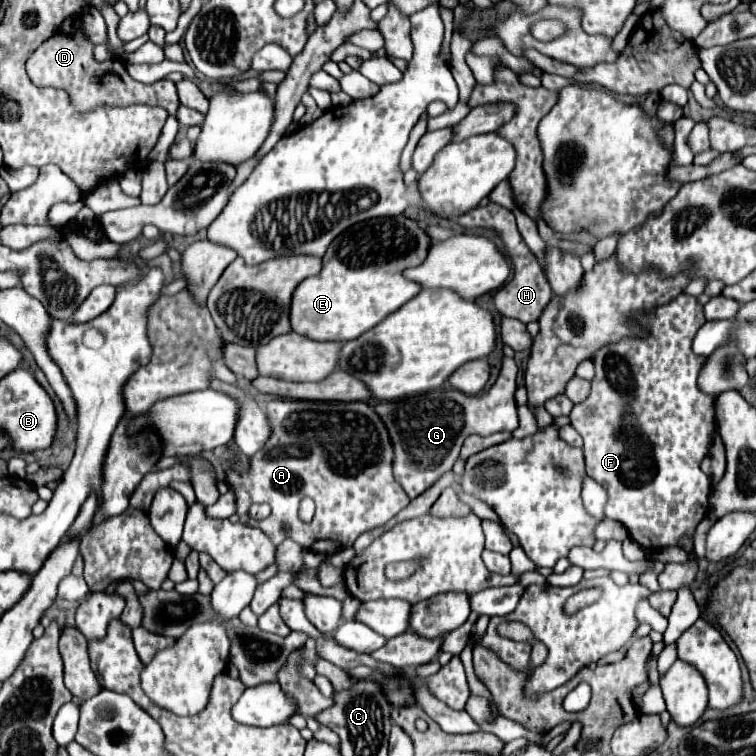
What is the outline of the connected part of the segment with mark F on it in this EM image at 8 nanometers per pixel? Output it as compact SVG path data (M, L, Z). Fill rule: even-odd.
M679 295L655 311L635 311L631 315L637 325L647 331L645 337L623 337L595 351L591 391L585 401L573 407L569 419L573 429L583 437L587 473L605 487L609 499L605 517L619 521L629 529L633 541L643 549L661 549L677 545L679 537L693 535L697 523L709 509L711 481L699 469L707 457L713 431L716 428L715 405L717 395L699 389L699 371L705 357L695 355L691 349L697 329L705 323L703 307L691 295Z

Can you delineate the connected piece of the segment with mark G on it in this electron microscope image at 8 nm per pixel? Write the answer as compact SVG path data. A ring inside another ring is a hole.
M505 357L497 383L483 395L467 397L451 387L445 387L423 395L379 403L375 407L381 419L385 419L385 425L389 427L393 439L393 475L411 499L421 495L437 479L441 479L443 473L453 469L465 437L473 433L491 435L497 431L513 431L519 425L515 405L515 377L517 365L513 359Z

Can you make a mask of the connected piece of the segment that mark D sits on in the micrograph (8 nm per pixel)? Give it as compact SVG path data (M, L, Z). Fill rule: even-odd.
M73 13L69 15L55 35L51 35L27 61L27 75L37 87L55 87L65 89L71 101L77 105L79 111L93 109L95 105L109 103L109 105L131 105L131 103L149 103L163 107L169 115L175 115L179 109L177 87L169 79L161 79L155 85L145 85L129 77L127 69L119 61L97 61L93 55L93 43L85 37L81 27L83 15Z

